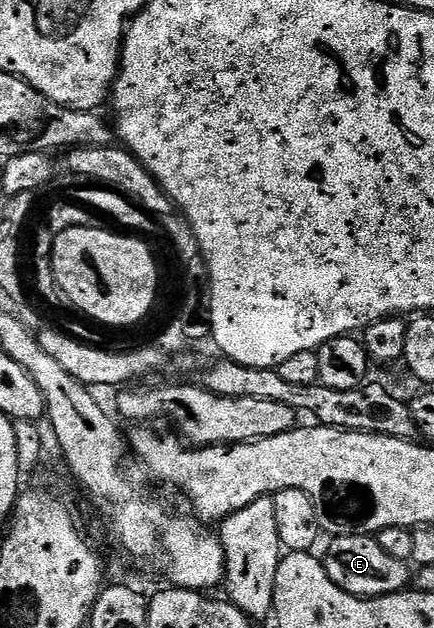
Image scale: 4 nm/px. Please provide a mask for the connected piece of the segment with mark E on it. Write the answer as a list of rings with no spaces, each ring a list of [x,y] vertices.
[[[336,535],[329,540],[330,544],[326,547],[326,555],[324,554],[324,562],[328,577],[340,589],[344,589],[344,593],[354,595],[358,599],[375,599],[381,595],[395,595],[398,591],[405,591],[412,583],[412,567],[410,563],[404,561],[396,561],[396,557],[384,553],[384,549],[380,549],[377,538],[373,535]]]

